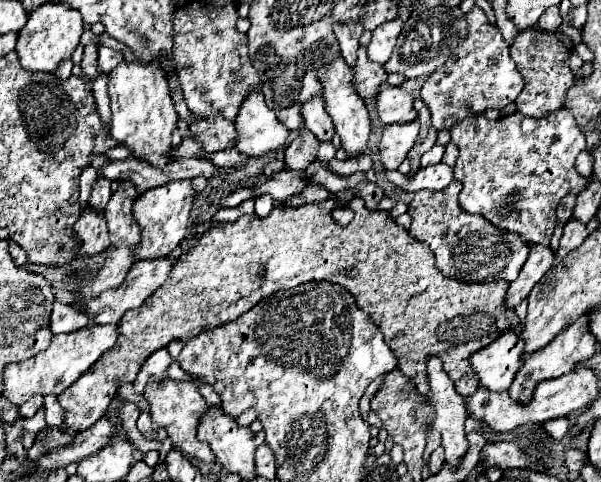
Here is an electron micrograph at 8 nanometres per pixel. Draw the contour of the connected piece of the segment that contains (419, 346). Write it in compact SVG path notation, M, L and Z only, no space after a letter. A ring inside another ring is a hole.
M328 198L318 204L306 204L300 208L276 206L266 218L250 214L250 216L240 216L236 222L216 222L198 240L196 246L192 246L186 254L180 256L166 284L162 284L160 290L148 296L140 308L130 310L122 316L122 320L118 322L120 336L114 348L110 348L110 352L104 352L90 366L90 372L84 372L70 388L66 388L58 396L58 404L64 408L64 424L60 430L80 432L84 428L90 428L100 416L106 414L108 404L116 396L118 384L134 382L144 360L154 350L168 346L170 340L174 338L184 340L196 336L204 328L216 328L228 320L236 320L242 312L250 310L262 298L278 290L288 290L298 284L314 280L336 282L356 298L358 308L368 312L374 324L380 326L386 344L392 348L392 352L398 358L398 368L406 378L414 380L420 394L428 392L428 382L426 382L428 356L438 356L444 362L444 370L454 380L454 388L460 396L474 394L478 390L478 378L474 378L474 372L468 364L468 356L494 342L496 336L500 336L506 328L516 328L520 322L516 312L504 306L508 282L498 280L492 284L468 284L454 278L446 278L438 272L438 268L430 266L434 264L430 248L414 240L402 226L398 226L388 216L388 212L366 210L362 198L354 198L346 206L354 210L354 220L348 226L340 226L332 216L332 212L340 208L340 202L336 198Z

